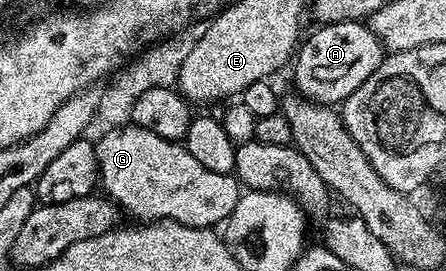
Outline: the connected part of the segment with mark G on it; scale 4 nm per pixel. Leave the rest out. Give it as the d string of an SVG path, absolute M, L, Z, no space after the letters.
M146 128L113 129L103 134L95 147L100 191L131 215L149 216L145 218L153 222L173 220L189 228L213 228L228 220L243 191L236 175L207 170L178 141L159 138L159 134L151 134Z

